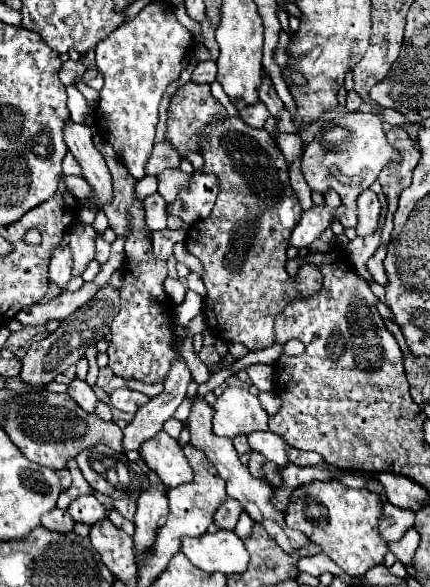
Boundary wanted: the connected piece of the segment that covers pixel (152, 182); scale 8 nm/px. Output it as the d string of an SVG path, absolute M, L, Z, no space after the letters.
M147 175L141 181L137 181L137 185L135 185L135 199L143 201L149 195L153 195L155 191L157 191L157 177L149 177Z

